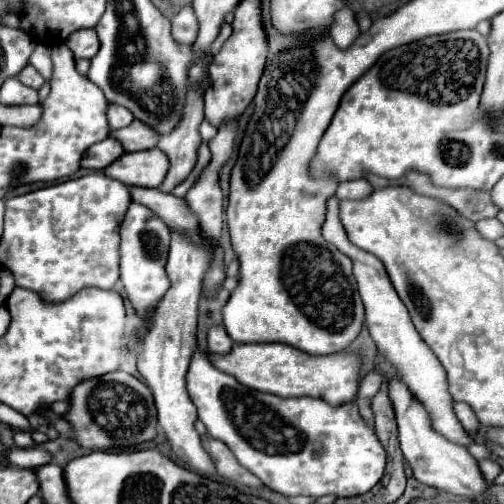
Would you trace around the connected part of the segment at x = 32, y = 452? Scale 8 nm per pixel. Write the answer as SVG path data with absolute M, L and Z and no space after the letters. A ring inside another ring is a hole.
M31 447L31 449L11 449L11 451L7 451L7 459L9 459L9 465L13 465L13 467L33 469L33 467L51 463L53 457L43 447Z

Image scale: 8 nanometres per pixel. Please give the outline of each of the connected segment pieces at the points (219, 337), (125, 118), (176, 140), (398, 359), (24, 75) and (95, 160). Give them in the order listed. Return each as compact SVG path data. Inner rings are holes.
M211 327L209 329L209 335L207 335L207 347L211 353L217 353L217 355L227 355L233 347L233 341L231 337L227 335L225 327Z
M111 103L107 109L107 119L109 119L109 129L113 131L113 129L127 127L133 121L133 115L131 115L131 111L127 111L127 107Z
M191 89L183 123L179 123L179 129L171 131L171 135L165 135L157 143L157 147L169 159L169 171L163 183L159 185L159 191L169 193L179 183L183 183L193 171L197 163L197 151L201 145L201 137L199 137L201 121L203 121L203 99L197 89Z
M331 197L327 201L327 205L329 205L329 209L327 209L327 219L323 223L323 237L329 243L333 243L335 247L339 247L339 251L343 251L353 261L353 271L355 271L355 279L357 279L357 285L359 285L359 295L361 295L363 305L365 305L365 323L367 323L367 329L369 329L379 353L383 355L383 359L387 363L391 363L391 367L395 369L397 379L403 381L409 387L409 391L415 395L415 399L419 399L423 403L423 407L427 409L427 413L431 417L433 429L439 435L443 435L447 441L457 443L461 447L469 447L473 443L473 439L463 429L459 419L455 417L455 411L453 411L455 401L453 401L451 393L447 391L449 385L447 385L447 373L445 373L443 365L439 363L435 353L427 347L427 343L423 343L423 339L415 331L415 325L411 323L409 311L403 305L403 301L399 299L383 263L375 255L355 247L347 239L347 233L343 229L341 219L339 219L337 197Z
M27 65L19 75L17 75L17 79L23 83L23 85L27 85L27 87L33 87L33 89L39 89L41 85L43 85L43 77L41 77L41 73L33 67L33 65Z
M107 137L105 141L99 141L95 145L91 145L81 159L81 167L83 169L91 169L91 171L101 171L107 165L111 165L111 161L119 159L123 155L123 147L119 147L119 141Z

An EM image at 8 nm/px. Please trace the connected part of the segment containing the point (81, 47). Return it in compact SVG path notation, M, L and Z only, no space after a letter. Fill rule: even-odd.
M95 29L75 31L67 41L67 47L73 51L75 59L93 59L101 47Z

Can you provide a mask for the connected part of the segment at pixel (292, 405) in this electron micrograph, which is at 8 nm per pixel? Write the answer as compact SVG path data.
M195 347L195 353L191 357L191 365L187 373L187 391L209 435L221 439L235 453L235 457L243 467L247 467L269 489L281 495L355 497L371 491L383 477L385 451L375 431L369 425L365 425L365 421L361 419L355 403L333 407L327 401L315 397L281 399L277 395L247 389L241 383L237 383L235 377L219 371L211 363L209 353L199 347Z

